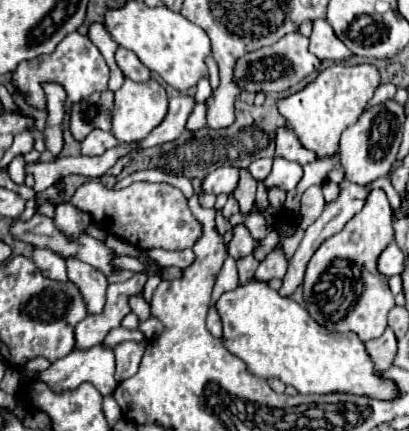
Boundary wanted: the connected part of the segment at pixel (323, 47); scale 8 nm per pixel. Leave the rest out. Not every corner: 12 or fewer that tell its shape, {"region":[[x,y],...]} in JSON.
{"region":[[325,19],[313,21],[309,51],[319,59],[343,61],[353,53]]}

